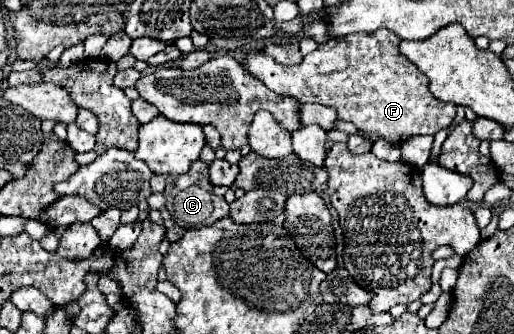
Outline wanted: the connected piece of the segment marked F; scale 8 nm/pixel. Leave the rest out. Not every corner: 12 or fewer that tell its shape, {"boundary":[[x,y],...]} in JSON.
{"boundary":[[392,30],[244,66],[270,90],[334,106],[388,142],[434,136],[456,106]]}

